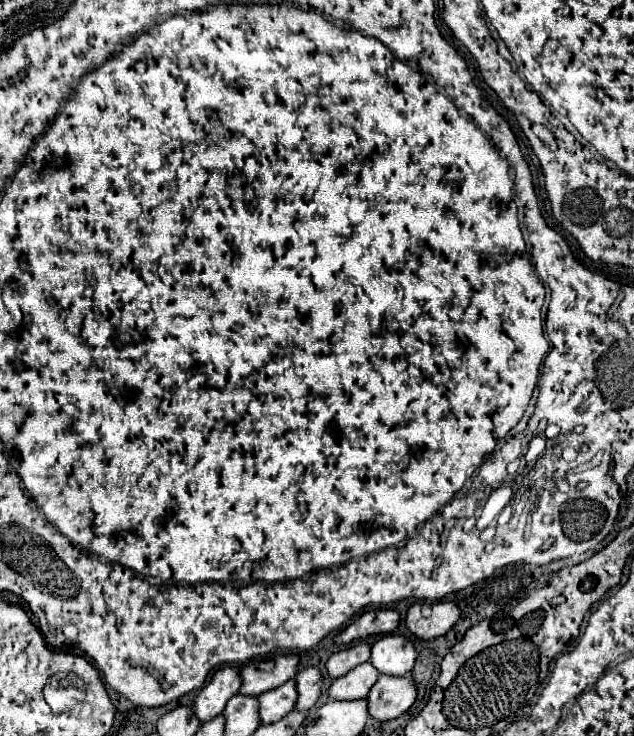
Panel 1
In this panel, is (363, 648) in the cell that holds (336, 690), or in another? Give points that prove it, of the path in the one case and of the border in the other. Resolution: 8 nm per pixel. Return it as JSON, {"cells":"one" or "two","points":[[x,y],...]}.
{"cells":"two","points":[[333,679],[338,679],[346,675],[351,669],[357,667],[357,665],[370,661]]}

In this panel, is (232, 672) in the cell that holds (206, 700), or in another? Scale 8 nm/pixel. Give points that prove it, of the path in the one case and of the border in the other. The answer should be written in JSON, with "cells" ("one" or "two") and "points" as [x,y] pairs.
{"cells":"one","points":[[209,702],[216,681]]}

